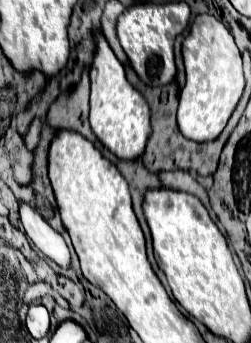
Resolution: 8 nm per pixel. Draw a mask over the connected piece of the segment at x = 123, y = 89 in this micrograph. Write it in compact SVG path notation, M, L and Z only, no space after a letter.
M102 34L96 36L96 54L90 66L90 128L96 138L120 160L140 158L150 138L150 108L142 94L130 86L124 66Z

